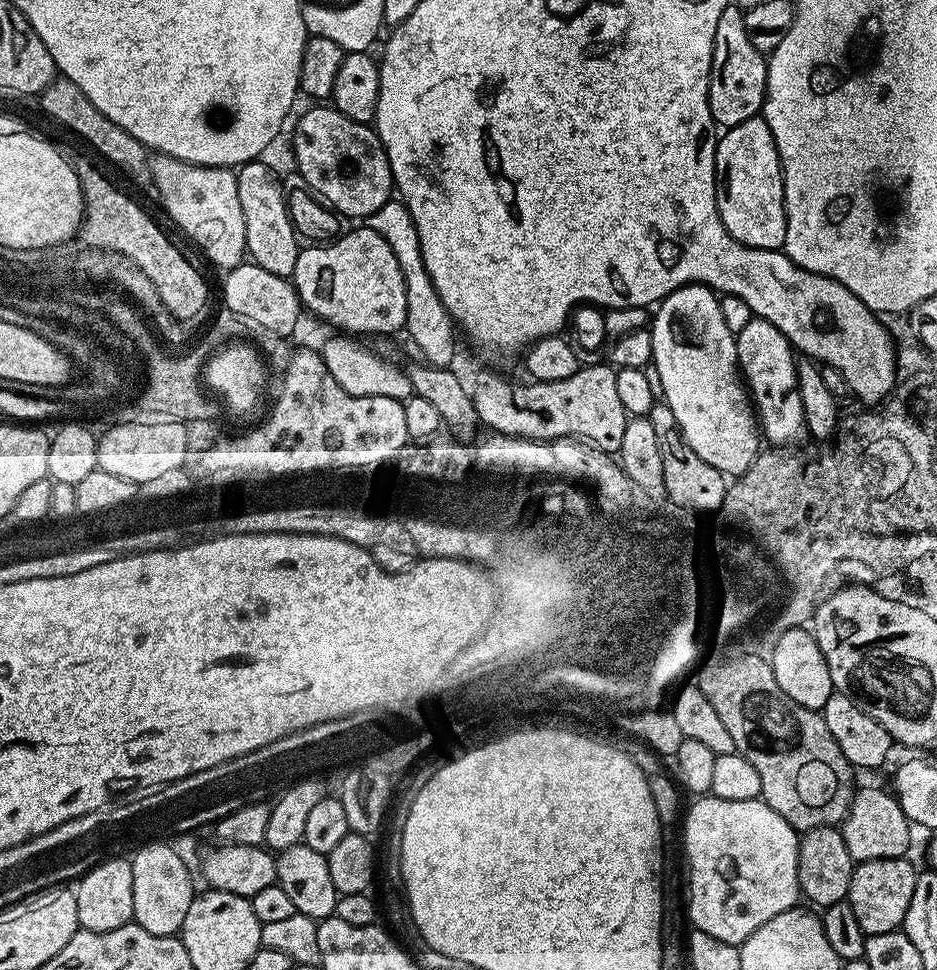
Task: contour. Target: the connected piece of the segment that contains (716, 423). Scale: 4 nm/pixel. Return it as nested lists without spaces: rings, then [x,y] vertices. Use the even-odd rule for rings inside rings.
[[[687,284],[684,288],[674,290],[655,309],[650,320],[650,331],[654,342],[654,376],[658,381],[663,403],[668,404],[670,410],[674,410],[674,418],[678,418],[678,427],[684,435],[684,441],[690,446],[690,450],[694,450],[694,454],[698,454],[698,458],[702,458],[702,462],[710,462],[710,466],[724,473],[725,477],[740,476],[755,462],[761,451],[762,433],[738,367],[736,338],[722,318],[722,306],[717,293],[705,284]]]

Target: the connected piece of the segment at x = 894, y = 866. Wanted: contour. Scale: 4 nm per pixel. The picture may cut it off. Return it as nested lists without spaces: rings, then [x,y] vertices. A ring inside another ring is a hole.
[[[908,858],[861,860],[853,867],[846,902],[854,910],[854,918],[858,918],[858,926],[862,926],[865,937],[894,932],[903,925],[906,910],[910,906],[910,898],[914,895],[914,882],[916,881],[917,871],[917,865],[912,865]]]

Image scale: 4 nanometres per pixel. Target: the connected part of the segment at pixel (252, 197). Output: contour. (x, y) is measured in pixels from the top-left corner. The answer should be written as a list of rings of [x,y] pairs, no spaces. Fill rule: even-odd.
[[[263,159],[252,160],[249,164],[241,164],[236,172],[238,182],[238,198],[242,202],[242,218],[246,222],[246,252],[251,263],[262,266],[262,270],[270,270],[270,274],[291,277],[294,270],[294,262],[298,262],[298,254],[301,245],[292,220],[288,216],[288,202],[286,199],[286,188],[280,185],[276,172],[270,165],[264,164]]]

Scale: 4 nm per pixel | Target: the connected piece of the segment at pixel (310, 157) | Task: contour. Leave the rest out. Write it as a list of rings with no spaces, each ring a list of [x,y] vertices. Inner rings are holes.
[[[331,106],[312,107],[316,108],[301,114],[292,136],[292,152],[305,180],[301,181],[345,218],[373,215],[394,196],[390,162],[375,127],[354,122]]]

